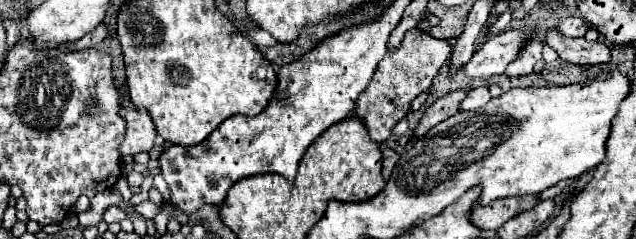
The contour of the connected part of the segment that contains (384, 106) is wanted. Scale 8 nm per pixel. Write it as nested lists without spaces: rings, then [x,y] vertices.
[[[416,30],[406,32],[402,44],[398,50],[384,56],[384,60],[378,64],[372,82],[368,88],[360,94],[356,102],[356,116],[364,122],[368,128],[368,134],[374,142],[384,142],[390,136],[392,126],[404,118],[410,110],[410,102],[422,94],[428,92],[432,78],[438,74],[442,64],[450,56],[450,42],[448,40],[436,40],[430,34],[418,34]]]

